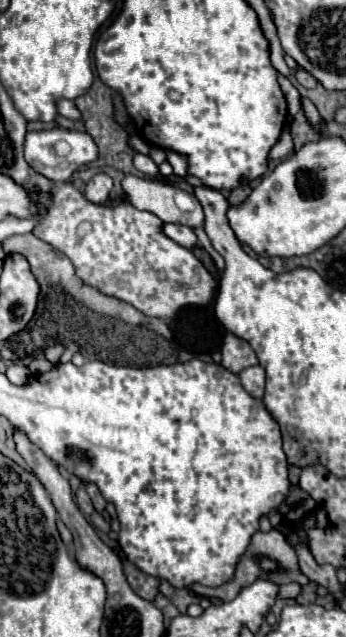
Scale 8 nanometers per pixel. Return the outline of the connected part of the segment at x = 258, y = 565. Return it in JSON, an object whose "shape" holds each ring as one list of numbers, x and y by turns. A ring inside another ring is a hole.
{"shape":[[270,529,268,533,256,531,252,535,248,549,244,551,244,555,240,557,240,561,236,565,236,573,234,573,234,577,228,583,222,583,220,587,206,587,206,585,194,583,190,589,196,595,200,595,200,597,230,601,230,599,234,599,234,595,238,595,238,591,242,587,254,583,256,579,270,579,270,581,274,581,278,585,284,585,284,583,290,583,290,581,298,581,300,585,308,583,308,577,304,577,302,571,300,571,300,567,298,567,298,559,296,559,294,549,288,545,288,541,284,539,284,535,280,531,276,531,276,529]]}

